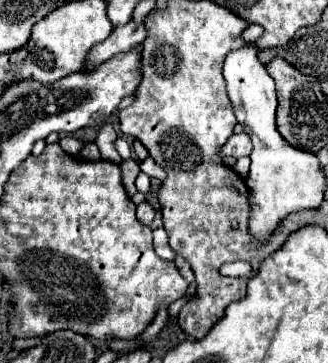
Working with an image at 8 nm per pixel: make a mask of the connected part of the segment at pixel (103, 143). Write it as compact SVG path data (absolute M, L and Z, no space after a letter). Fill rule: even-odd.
M103 124L95 144L97 144L103 160L113 162L113 164L121 164L121 156L115 150L115 140L117 140L117 132L113 130L113 126L111 124Z

